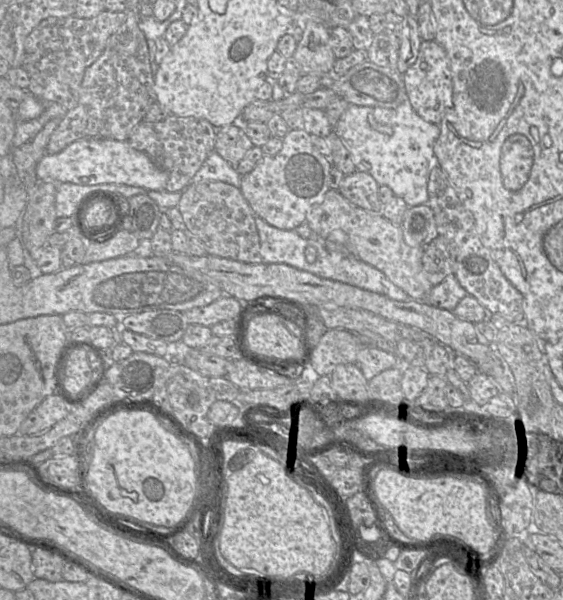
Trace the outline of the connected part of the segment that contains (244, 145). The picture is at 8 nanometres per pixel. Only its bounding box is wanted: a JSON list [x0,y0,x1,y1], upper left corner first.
[214,123,253,167]

